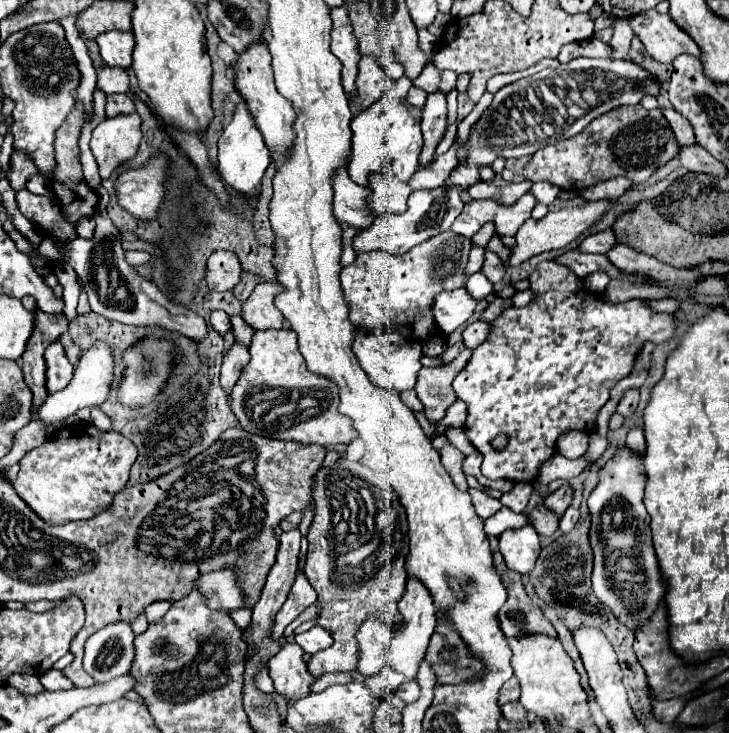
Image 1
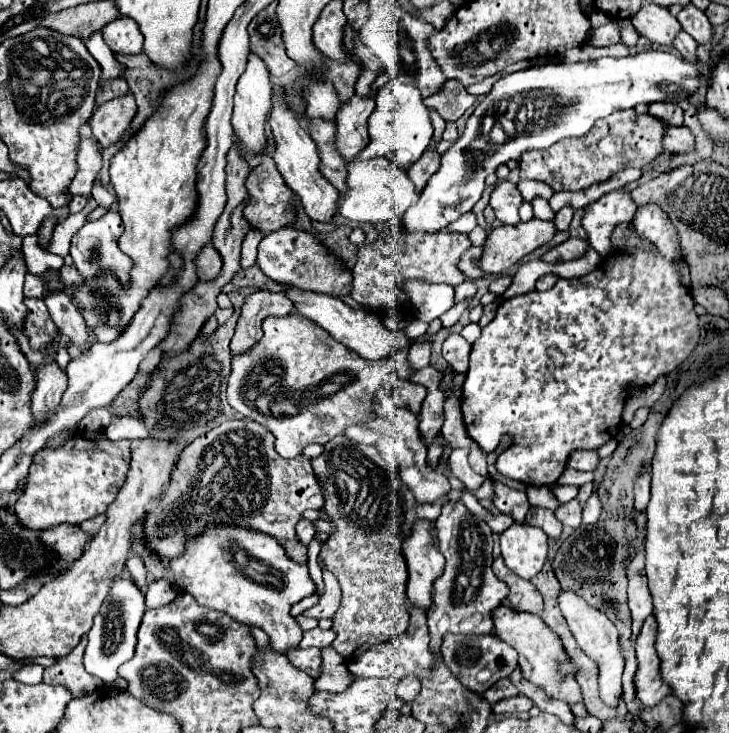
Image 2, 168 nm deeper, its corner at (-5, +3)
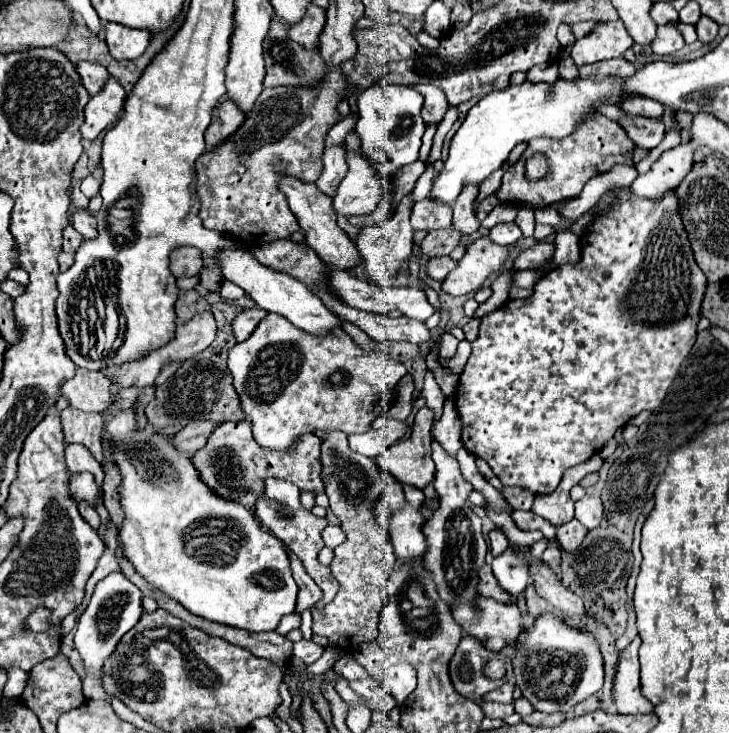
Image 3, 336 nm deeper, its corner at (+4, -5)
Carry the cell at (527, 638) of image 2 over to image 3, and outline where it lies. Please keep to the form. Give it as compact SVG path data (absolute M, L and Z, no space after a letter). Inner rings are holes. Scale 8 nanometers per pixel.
M478 597L476 605L478 611L474 611L472 605L458 605L452 609L454 621L466 631L466 635L480 639L490 651L504 653L520 635L520 609L488 597Z

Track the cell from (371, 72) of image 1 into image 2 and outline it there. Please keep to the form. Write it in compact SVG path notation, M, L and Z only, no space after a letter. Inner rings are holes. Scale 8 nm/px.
M353 95L349 105L345 103L337 113L337 135L335 149L345 159L345 163L353 161L361 149L369 143L367 119L375 109L373 97L357 97Z

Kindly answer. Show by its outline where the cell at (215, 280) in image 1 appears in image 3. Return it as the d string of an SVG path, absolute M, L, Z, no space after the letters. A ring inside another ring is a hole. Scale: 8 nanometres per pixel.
M184 247L172 251L172 275L174 277L194 277L202 269L202 251L196 247Z

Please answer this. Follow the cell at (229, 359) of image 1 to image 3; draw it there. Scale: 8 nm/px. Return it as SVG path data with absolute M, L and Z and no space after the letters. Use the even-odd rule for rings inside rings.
M260 307L244 309L242 313L238 313L236 319L232 321L232 333L234 333L236 341L238 341L238 343L246 341L246 337L256 329L258 321L260 321L262 317L266 317L266 315L268 315L268 313L266 313L264 309L260 309Z

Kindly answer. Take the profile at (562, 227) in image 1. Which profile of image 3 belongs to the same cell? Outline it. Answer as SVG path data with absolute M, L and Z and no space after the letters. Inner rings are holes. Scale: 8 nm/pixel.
M480 237L474 243L468 245L466 255L458 261L458 267L444 279L442 289L450 295L466 295L470 291L478 291L482 287L482 283L488 279L488 275L496 273L498 269L502 269L504 261L510 257L512 249L516 247L516 243L512 245L496 245L494 241L490 241L490 237Z

